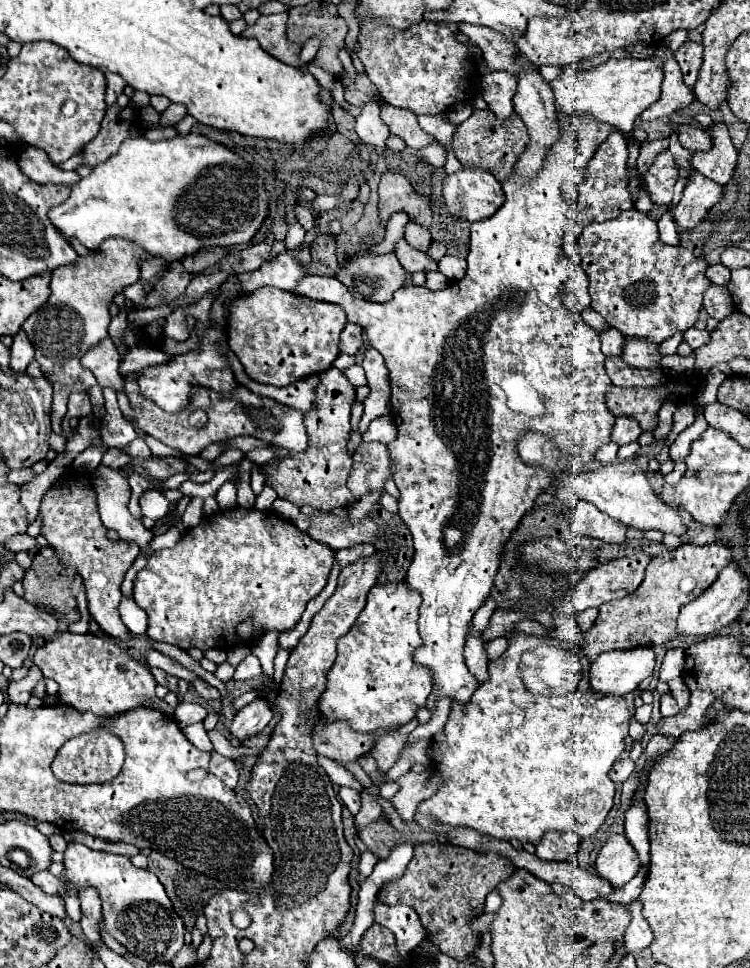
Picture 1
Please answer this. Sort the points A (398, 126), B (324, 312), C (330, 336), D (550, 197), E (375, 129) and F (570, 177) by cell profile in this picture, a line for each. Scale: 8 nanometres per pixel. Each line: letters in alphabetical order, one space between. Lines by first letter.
A
B C
D F
E

